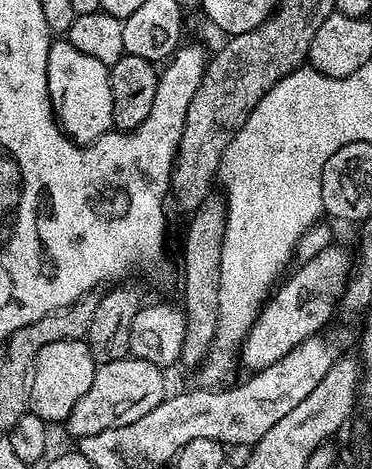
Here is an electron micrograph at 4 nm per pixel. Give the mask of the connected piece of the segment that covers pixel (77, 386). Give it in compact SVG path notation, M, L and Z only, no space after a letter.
M62 339L58 343L46 343L46 347L38 351L38 359L34 363L29 410L46 423L67 422L70 411L74 411L74 403L78 403L78 399L82 399L82 395L90 391L90 383L94 383L97 368L96 360L90 355L87 340Z

